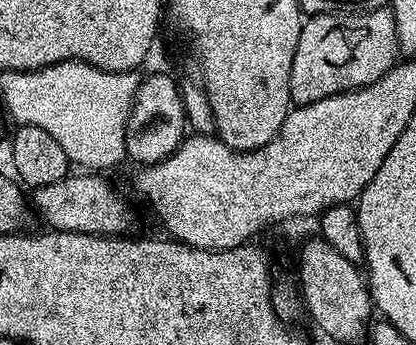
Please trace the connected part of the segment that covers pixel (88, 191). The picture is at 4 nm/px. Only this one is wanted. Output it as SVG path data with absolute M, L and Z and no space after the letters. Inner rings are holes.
M74 172L56 180L56 184L37 187L35 194L38 195L32 198L37 217L39 214L47 222L45 225L52 230L77 234L125 235L129 231L126 229L130 226L130 214L126 211L126 198L106 178L109 177L98 172Z

